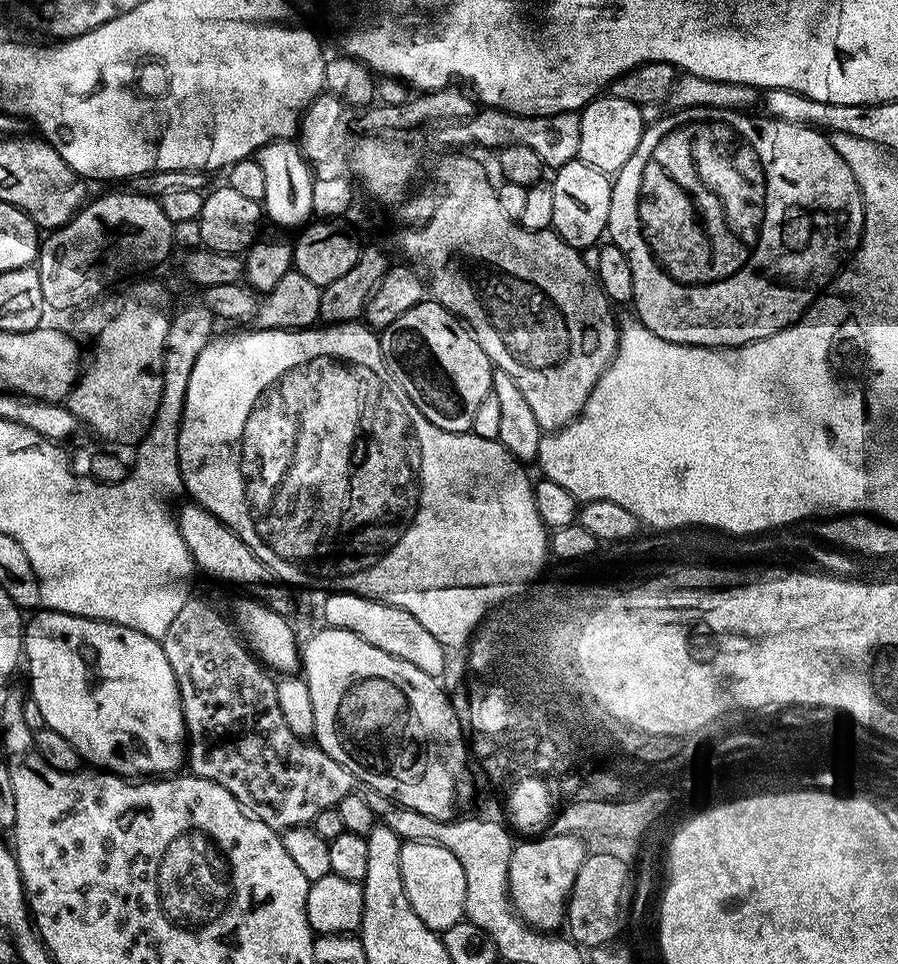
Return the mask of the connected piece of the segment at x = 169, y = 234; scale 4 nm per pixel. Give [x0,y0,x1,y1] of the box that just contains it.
[38,190,174,312]

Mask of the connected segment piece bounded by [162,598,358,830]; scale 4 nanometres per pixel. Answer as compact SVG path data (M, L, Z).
M190 598L174 617L162 643L180 691L186 729L186 764L192 767L189 768L191 775L218 782L234 794L246 812L277 830L311 825L319 812L337 807L342 798L357 791L358 781L346 766L334 762L319 744L301 738L286 726L286 718L282 718L278 706L273 673L252 655L233 621L229 617L227 620L214 605Z

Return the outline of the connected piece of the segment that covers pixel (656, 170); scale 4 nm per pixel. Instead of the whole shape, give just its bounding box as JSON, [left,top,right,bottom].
[607,108,864,348]

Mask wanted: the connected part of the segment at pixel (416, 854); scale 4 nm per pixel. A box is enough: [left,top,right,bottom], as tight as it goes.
[400,840,466,934]

